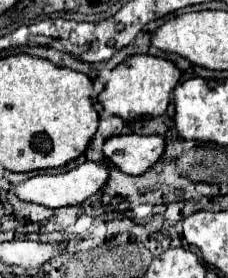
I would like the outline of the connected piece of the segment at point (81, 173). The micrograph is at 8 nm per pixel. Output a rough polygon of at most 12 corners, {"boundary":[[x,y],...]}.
{"boundary":[[86,161],[16,185],[22,201],[68,207],[96,195],[108,163]]}

